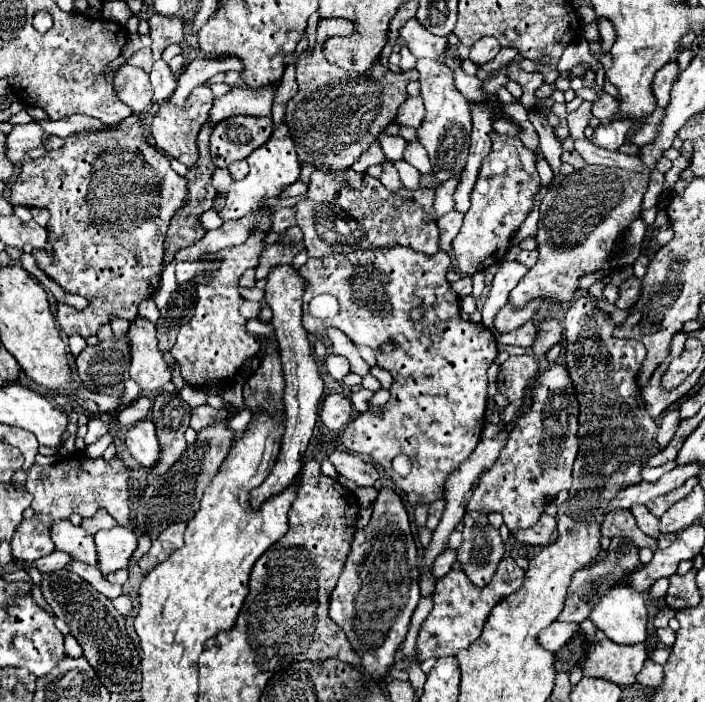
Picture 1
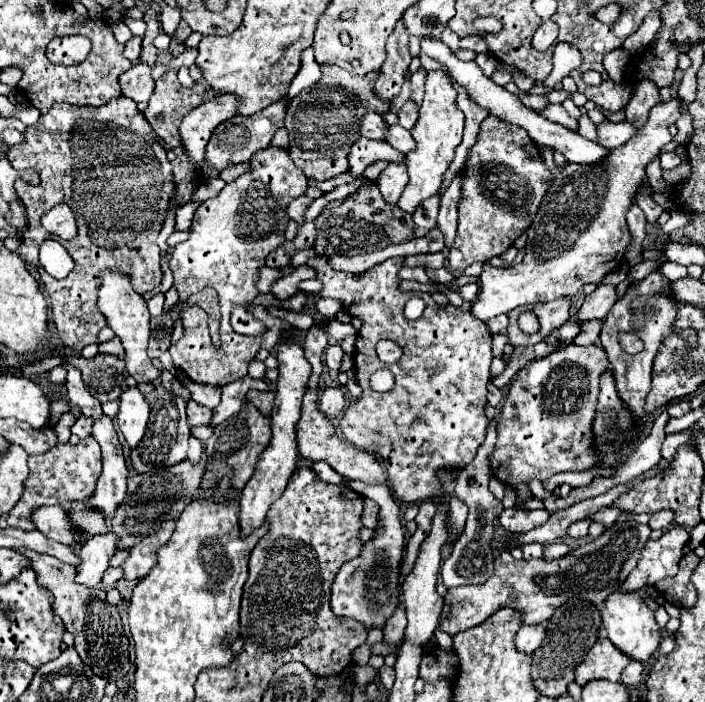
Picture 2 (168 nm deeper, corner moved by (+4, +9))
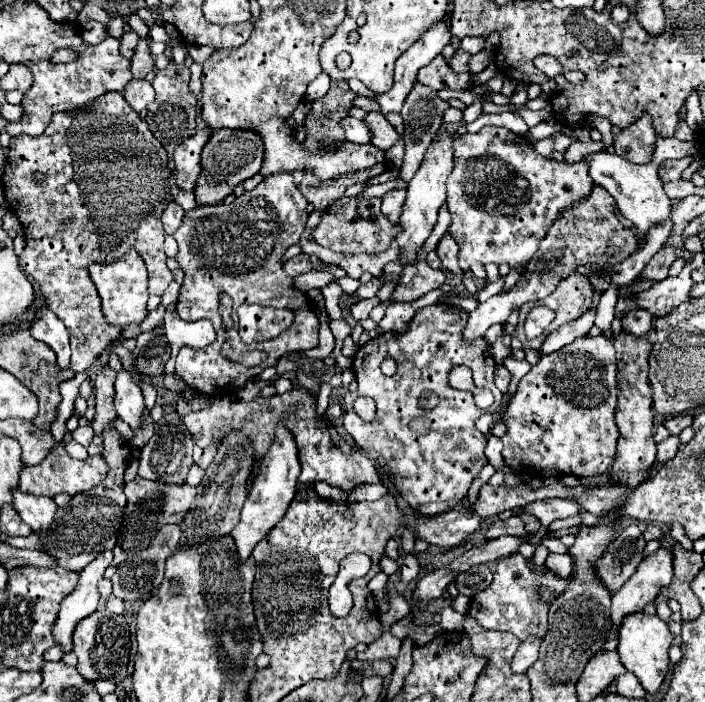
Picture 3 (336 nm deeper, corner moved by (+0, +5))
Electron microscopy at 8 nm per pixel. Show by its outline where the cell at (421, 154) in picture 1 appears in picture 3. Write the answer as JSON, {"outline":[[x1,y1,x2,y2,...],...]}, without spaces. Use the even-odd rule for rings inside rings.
{"outline":[[369,112,365,118,365,124,371,130,371,144,375,144,381,150,389,150,401,138,399,132,379,112]]}

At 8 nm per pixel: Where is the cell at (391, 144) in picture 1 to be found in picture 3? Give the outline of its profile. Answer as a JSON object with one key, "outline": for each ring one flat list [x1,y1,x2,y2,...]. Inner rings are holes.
{"outline":[[347,118,347,120,343,120,343,130,345,130,345,138,349,142,357,142,357,144,371,142,371,132,369,132,367,124,363,124,363,120]]}

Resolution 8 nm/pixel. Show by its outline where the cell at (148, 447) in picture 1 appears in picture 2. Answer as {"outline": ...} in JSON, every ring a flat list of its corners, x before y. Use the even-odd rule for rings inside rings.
{"outline":[[127,388,119,396,119,428,131,448,139,444,149,420,149,404,139,388]]}

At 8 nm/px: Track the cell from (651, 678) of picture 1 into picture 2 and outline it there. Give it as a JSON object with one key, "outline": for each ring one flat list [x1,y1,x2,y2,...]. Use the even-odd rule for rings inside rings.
{"outline":[[631,662,631,664,623,670,623,674,621,674,621,682,623,682,625,686,635,686,635,684,641,682,641,676,643,676,643,664]]}

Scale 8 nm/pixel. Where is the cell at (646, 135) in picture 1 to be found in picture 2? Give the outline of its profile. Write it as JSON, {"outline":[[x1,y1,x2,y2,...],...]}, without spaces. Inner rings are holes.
{"outline":[[603,120,599,126,597,126,597,142,609,150,615,150,619,146,623,146,633,134,635,134,635,126,633,124,627,124,627,122,619,122,619,124,613,124,609,120]]}

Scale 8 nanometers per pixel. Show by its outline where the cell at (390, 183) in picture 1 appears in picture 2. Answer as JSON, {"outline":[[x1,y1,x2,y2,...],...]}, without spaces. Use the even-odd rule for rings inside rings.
{"outline":[[389,164,381,172,379,182,377,182,377,186,379,186,385,202,397,204,403,188,407,186,407,180,409,180,409,176,407,176,407,170,405,170,403,164]]}

